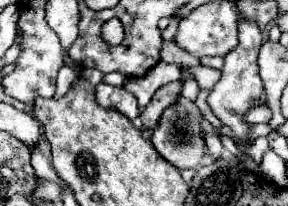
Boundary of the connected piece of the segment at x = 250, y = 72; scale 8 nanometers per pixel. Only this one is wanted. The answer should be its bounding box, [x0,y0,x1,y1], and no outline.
[208,19,264,147]

